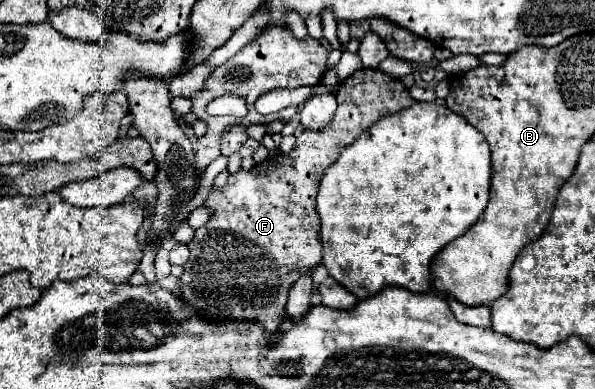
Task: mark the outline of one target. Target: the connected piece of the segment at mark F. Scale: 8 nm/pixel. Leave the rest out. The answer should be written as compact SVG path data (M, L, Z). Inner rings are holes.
M360 69L360 71L356 71L354 75L350 75L350 77L340 85L340 89L336 91L336 99L338 99L336 117L334 117L334 121L332 121L324 131L304 131L304 133L296 139L296 147L294 147L294 151L292 151L290 155L280 153L280 155L268 157L262 165L256 165L256 167L252 167L250 171L242 171L242 169L240 169L238 173L234 173L234 175L228 177L226 185L224 185L220 191L214 189L214 191L210 193L206 205L212 207L212 209L216 209L216 213L214 213L214 217L210 219L208 225L196 229L194 239L188 243L188 247L190 247L190 261L184 265L184 275L180 277L180 283L182 283L182 285L180 285L180 287L182 287L182 299L184 299L186 303L194 305L194 309L196 309L198 315L208 317L208 319L216 319L216 323L226 323L226 319L228 319L228 321L234 319L234 323L236 323L236 321L238 321L238 323L240 323L240 321L260 323L260 325L264 327L264 331L268 331L268 335L276 335L278 329L280 329L280 325L282 325L282 321L284 321L284 315L286 315L286 301L288 301L288 291L290 291L290 287L300 279L300 275L312 275L314 269L322 263L320 221L318 221L318 215L316 215L316 193L318 193L318 185L320 185L320 179L322 179L326 167L330 167L330 165L340 157L342 149L346 149L348 145L352 145L352 143L354 143L368 127L372 127L380 117L390 115L390 113L398 113L398 111L402 111L402 109L406 109L406 107L410 107L410 105L414 103L414 99L410 99L410 95L408 95L408 89L406 89L398 79L382 73L380 69Z

